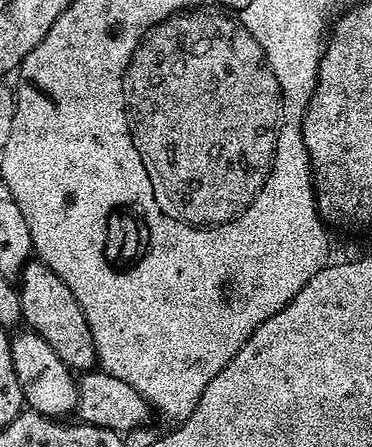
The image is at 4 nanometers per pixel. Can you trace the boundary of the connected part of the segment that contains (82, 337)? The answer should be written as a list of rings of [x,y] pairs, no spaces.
[[[39,258],[24,268],[18,281],[18,291],[22,302],[23,323],[31,331],[37,332],[43,341],[66,362],[73,373],[91,372],[98,364],[98,350],[94,346],[94,334],[90,330],[90,322],[86,322],[86,314],[82,306],[78,306],[78,298],[74,298],[70,286],[50,270]]]

